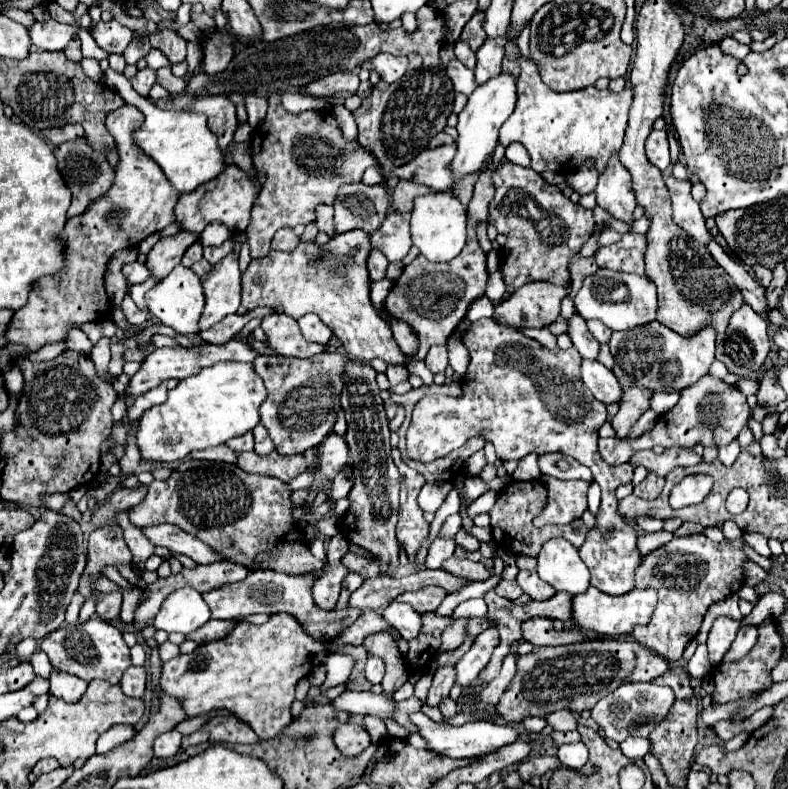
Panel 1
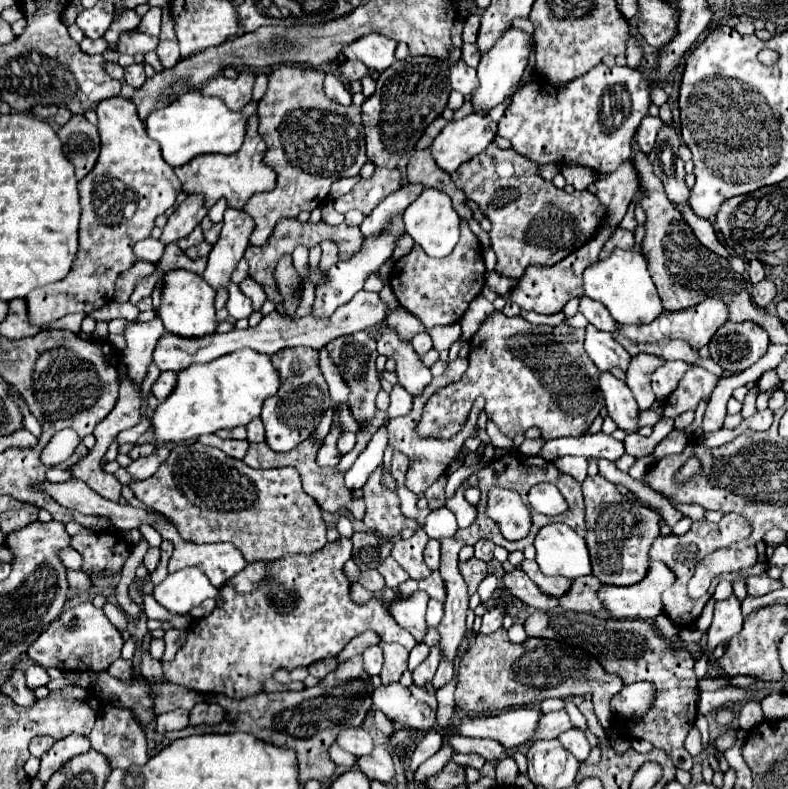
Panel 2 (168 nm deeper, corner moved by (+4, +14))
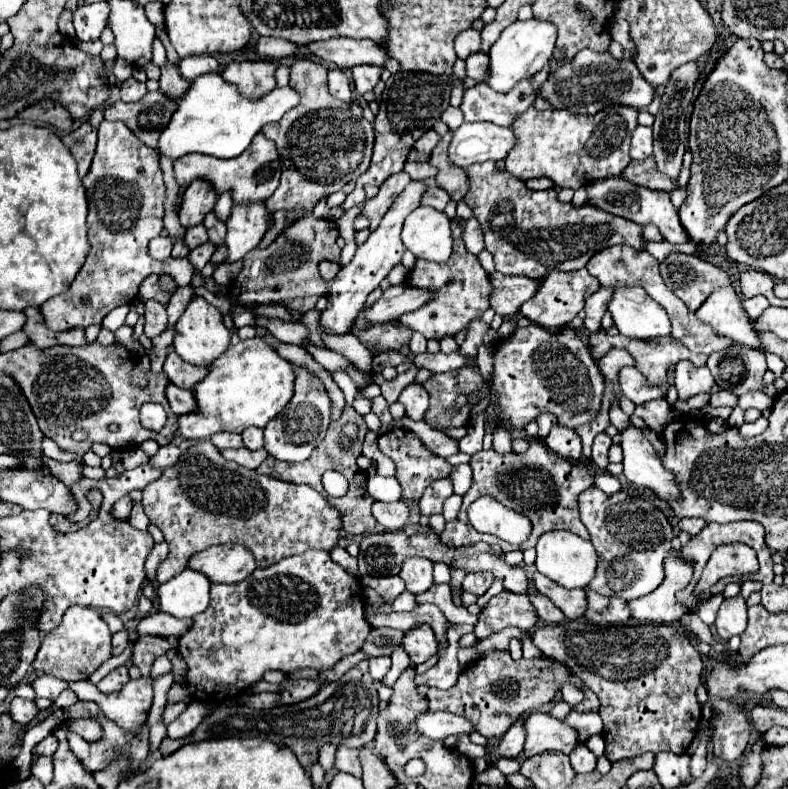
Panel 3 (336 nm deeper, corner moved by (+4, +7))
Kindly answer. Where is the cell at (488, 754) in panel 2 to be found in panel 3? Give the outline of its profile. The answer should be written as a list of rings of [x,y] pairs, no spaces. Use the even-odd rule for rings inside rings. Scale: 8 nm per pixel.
[[[515,721],[507,735],[499,741],[499,755],[501,757],[517,757],[523,751],[523,741],[525,741],[525,731],[523,731],[523,721]]]

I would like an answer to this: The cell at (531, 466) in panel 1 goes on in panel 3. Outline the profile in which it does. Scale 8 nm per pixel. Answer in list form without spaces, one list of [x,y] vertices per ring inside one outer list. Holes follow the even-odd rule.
[[[551,413],[539,415],[539,417],[537,417],[537,425],[539,425],[539,437],[545,439],[547,433],[549,433],[549,429],[555,425],[555,415],[551,415]]]

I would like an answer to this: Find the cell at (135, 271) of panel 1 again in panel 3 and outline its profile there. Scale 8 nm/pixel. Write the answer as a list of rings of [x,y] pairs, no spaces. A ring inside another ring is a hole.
[[[155,237],[151,243],[149,243],[149,255],[153,259],[167,259],[171,255],[171,247],[173,243],[167,239],[167,237]]]

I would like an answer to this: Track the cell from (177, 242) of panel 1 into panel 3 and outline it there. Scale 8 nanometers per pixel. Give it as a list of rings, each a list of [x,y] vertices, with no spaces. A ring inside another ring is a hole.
[[[195,179],[183,195],[183,203],[181,203],[181,209],[179,209],[181,225],[185,229],[189,229],[189,227],[203,223],[205,215],[213,211],[215,201],[217,201],[217,195],[215,195],[213,187],[203,179]]]

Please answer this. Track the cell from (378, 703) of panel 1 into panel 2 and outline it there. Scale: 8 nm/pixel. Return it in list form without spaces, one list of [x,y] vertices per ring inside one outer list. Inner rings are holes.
[[[401,684],[381,686],[373,692],[371,698],[375,710],[381,710],[395,722],[403,722],[421,732],[429,732],[435,728],[435,710],[431,710],[425,702],[415,700],[409,688]]]

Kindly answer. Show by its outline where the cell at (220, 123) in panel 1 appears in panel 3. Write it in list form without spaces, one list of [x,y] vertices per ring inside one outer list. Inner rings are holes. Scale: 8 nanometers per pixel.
[[[233,61],[231,65],[227,65],[221,77],[227,83],[233,83],[237,91],[247,95],[249,99],[259,99],[259,95],[275,89],[275,67],[277,65],[271,61]]]

